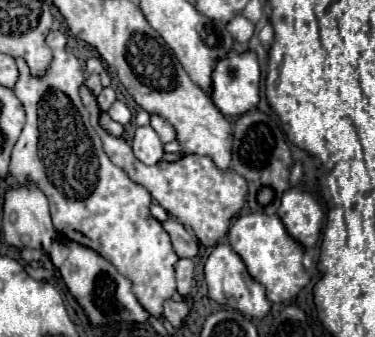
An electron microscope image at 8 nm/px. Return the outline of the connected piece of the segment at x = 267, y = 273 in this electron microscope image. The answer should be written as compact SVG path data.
M248 213L248 215L238 217L228 231L228 241L230 241L230 247L244 261L250 277L264 285L266 297L272 303L282 303L282 301L292 299L310 281L306 269L302 267L304 251L286 233L278 215L268 217L264 213Z

